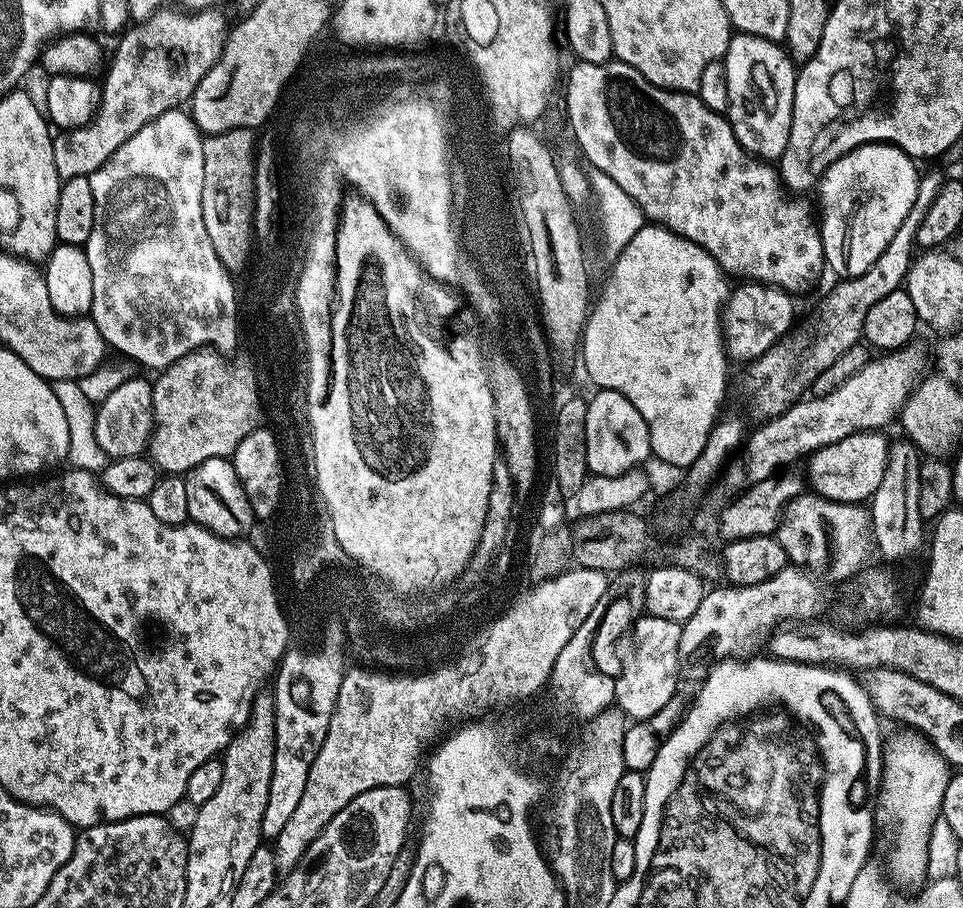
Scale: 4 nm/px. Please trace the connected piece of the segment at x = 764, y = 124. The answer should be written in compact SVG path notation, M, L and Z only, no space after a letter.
M736 34L722 61L728 87L726 119L740 145L765 162L779 161L790 138L794 100L784 100L784 59L787 56L775 40Z

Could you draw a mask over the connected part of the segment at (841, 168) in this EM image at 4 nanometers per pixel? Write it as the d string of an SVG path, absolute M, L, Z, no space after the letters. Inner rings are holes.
M891 142L878 144L861 144L859 148L850 150L842 158L838 158L825 170L820 177L818 193L820 204L824 207L824 220L820 224L820 237L824 247L826 264L829 269L837 272L837 277L847 278L857 276L874 263L876 256L882 254L884 248L890 245L893 232L898 230L901 217L908 208L914 205L918 181L917 161L909 158Z

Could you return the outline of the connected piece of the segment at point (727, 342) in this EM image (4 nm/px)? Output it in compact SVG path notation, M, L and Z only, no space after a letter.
M746 282L740 288L733 287L722 305L722 339L729 361L744 360L743 362L750 362L761 356L777 340L781 340L783 336L787 335L794 324L794 321L792 322L792 300L793 297L784 289L773 285Z

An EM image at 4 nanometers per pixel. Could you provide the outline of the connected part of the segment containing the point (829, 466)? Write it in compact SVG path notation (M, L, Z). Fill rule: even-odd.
M880 430L859 432L850 438L842 438L837 444L831 444L825 448L819 448L817 452L813 452L806 460L806 464L808 464L806 480L810 485L811 491L815 495L824 496L828 500L836 500L839 504L859 504L871 501L872 495L875 494L882 482L882 474L888 461L888 445L890 440L889 437L886 438L884 435L885 433Z

